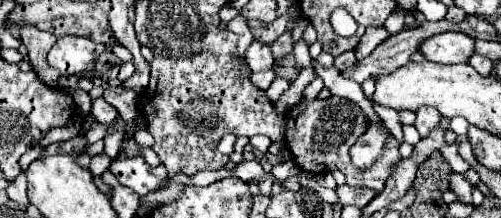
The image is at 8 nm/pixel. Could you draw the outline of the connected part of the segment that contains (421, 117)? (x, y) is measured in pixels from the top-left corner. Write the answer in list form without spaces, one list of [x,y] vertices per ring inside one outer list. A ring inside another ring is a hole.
[[[419,107],[415,111],[415,115],[417,115],[415,129],[421,133],[421,137],[427,137],[431,133],[431,129],[437,127],[437,123],[441,119],[441,115],[437,113],[437,109],[433,109],[433,107]]]

